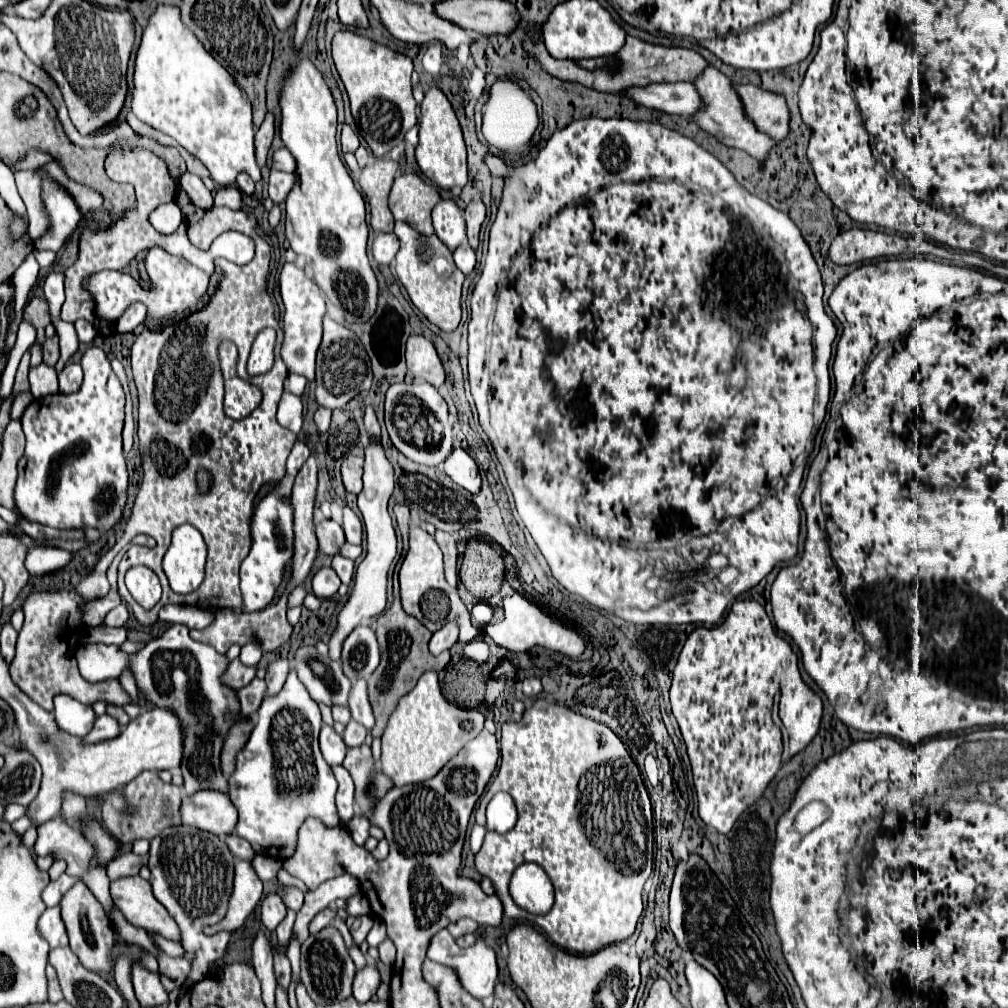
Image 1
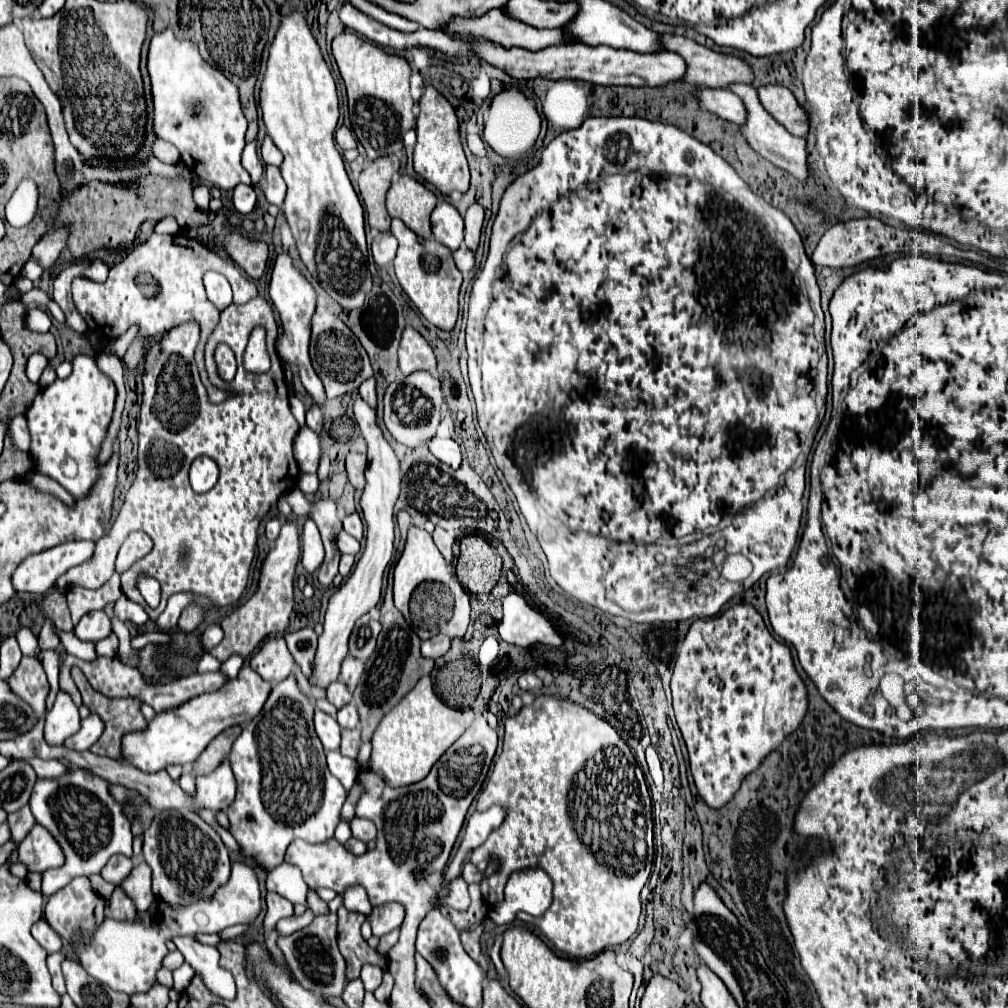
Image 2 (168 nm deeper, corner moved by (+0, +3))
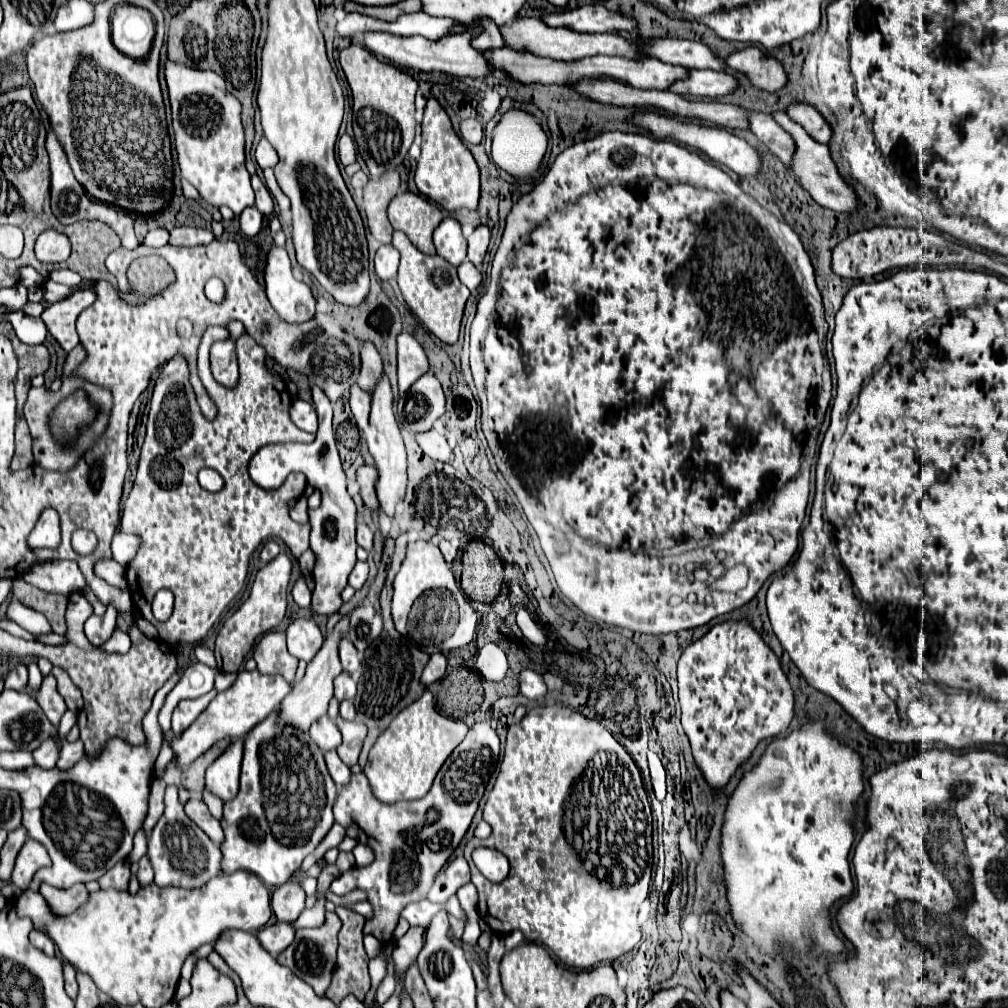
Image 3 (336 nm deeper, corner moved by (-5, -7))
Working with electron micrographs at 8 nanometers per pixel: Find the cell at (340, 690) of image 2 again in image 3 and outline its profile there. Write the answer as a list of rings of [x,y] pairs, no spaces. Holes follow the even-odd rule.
[[[341,671],[341,675],[335,679],[335,697],[339,701],[355,697],[355,681],[351,675],[347,675],[347,671]]]

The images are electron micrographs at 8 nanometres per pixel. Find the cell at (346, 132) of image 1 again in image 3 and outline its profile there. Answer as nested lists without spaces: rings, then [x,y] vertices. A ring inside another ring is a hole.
[[[341,135],[339,141],[337,141],[337,151],[339,151],[339,161],[343,165],[351,165],[355,163],[355,157],[357,157],[357,147],[353,143],[353,139],[349,135]]]

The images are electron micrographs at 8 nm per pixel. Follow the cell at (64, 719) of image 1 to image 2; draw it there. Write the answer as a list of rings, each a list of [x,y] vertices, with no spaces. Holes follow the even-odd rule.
[[[58,691],[52,711],[46,715],[44,737],[50,745],[62,745],[64,739],[74,735],[80,727],[80,713],[72,697],[66,691]]]

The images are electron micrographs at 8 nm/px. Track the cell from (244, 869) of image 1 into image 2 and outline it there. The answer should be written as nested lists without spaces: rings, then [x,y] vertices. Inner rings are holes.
[[[234,861],[232,875],[226,885],[222,885],[212,901],[198,901],[182,909],[174,909],[164,901],[156,899],[148,913],[138,913],[136,921],[116,921],[104,919],[96,929],[94,941],[88,947],[76,951],[82,967],[98,981],[110,985],[114,991],[126,995],[148,991],[156,981],[156,971],[162,967],[162,959],[168,953],[166,941],[174,935],[196,935],[196,933],[220,933],[226,927],[238,923],[252,923],[262,907],[262,893],[258,877],[252,865]]]

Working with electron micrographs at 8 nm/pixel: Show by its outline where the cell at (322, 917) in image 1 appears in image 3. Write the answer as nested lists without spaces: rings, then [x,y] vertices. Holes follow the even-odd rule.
[[[275,921],[273,925],[267,925],[257,931],[257,939],[265,951],[269,951],[273,957],[277,957],[295,937],[295,929],[287,923]]]

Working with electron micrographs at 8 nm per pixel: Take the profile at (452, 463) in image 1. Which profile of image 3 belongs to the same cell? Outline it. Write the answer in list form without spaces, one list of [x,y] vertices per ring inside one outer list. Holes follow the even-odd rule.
[[[429,429],[425,433],[415,433],[415,439],[417,439],[419,447],[423,449],[423,453],[435,461],[449,461],[449,457],[453,455],[445,437],[441,437],[435,429]]]

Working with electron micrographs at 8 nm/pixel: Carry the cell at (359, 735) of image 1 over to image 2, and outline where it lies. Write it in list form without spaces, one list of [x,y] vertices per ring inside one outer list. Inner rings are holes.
[[[348,703],[344,709],[338,711],[338,723],[342,729],[354,729],[358,727],[358,711],[356,711],[356,705],[354,703]]]

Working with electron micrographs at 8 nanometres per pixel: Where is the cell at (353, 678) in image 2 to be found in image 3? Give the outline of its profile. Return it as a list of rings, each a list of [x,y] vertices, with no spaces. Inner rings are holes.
[[[347,637],[341,639],[341,643],[339,643],[339,659],[341,659],[341,665],[347,673],[353,673],[361,667],[361,661],[357,657],[357,649]]]

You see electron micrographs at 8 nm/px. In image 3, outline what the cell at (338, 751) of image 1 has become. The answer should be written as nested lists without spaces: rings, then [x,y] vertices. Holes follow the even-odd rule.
[[[319,717],[311,729],[309,729],[309,737],[319,745],[321,751],[331,751],[331,749],[337,749],[339,743],[341,743],[341,735],[339,735],[339,729],[337,725],[327,717]]]

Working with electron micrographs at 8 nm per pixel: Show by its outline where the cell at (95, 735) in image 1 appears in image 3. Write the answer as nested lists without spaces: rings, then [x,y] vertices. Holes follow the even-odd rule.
[[[75,741],[75,743],[65,743],[61,747],[59,759],[57,759],[57,769],[69,769],[73,767],[79,759],[83,757],[83,741]]]

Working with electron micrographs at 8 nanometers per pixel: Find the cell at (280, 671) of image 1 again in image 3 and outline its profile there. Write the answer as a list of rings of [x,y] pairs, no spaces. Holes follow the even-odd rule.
[[[283,631],[265,633],[253,651],[253,659],[257,661],[257,671],[265,675],[283,675],[287,681],[295,679],[297,659],[289,655]]]

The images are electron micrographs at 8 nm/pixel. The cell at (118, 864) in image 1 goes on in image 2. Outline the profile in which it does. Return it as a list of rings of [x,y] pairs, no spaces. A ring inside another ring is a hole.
[[[114,855],[110,857],[110,861],[106,863],[106,867],[102,869],[102,877],[114,885],[118,885],[122,879],[126,879],[130,875],[130,871],[134,869],[132,861],[124,855]]]

